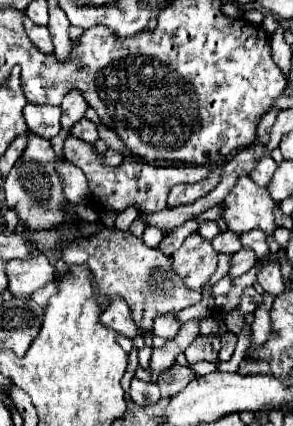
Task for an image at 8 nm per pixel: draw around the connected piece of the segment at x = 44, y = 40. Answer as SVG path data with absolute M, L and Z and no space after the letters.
M28 18L24 20L24 28L26 28L26 34L30 38L30 42L42 52L42 54L52 54L54 46L52 46L52 40L50 40L50 34L48 34L48 28L46 26L36 26L34 22L28 22Z

